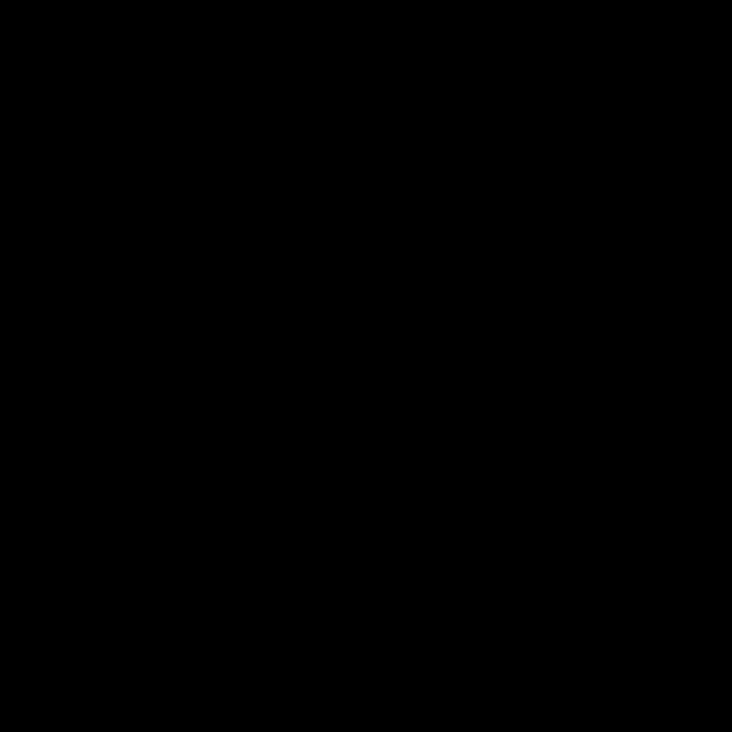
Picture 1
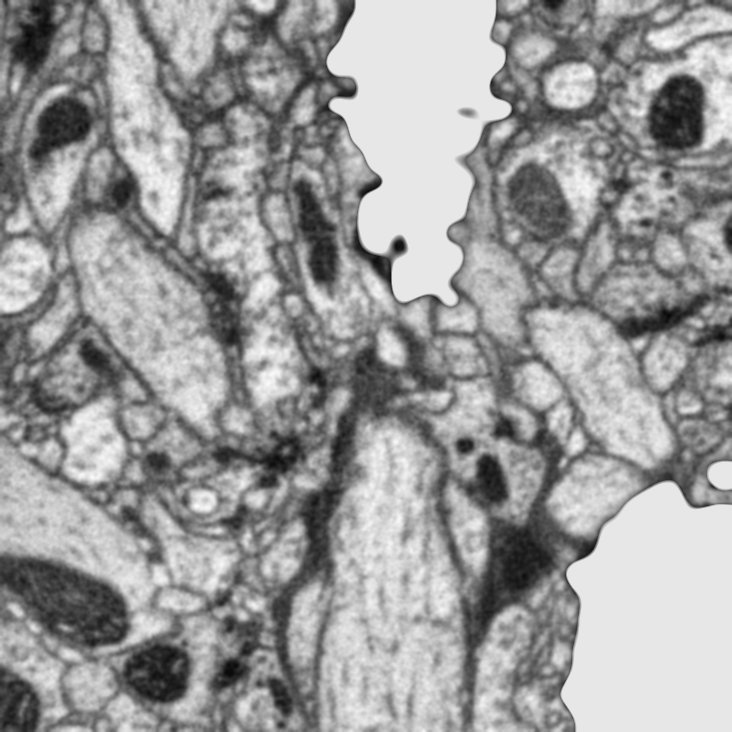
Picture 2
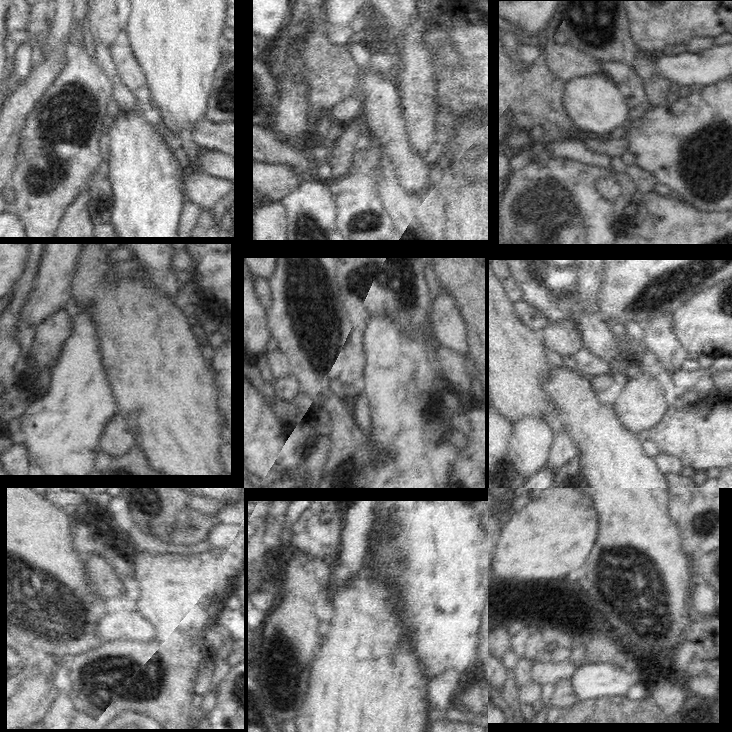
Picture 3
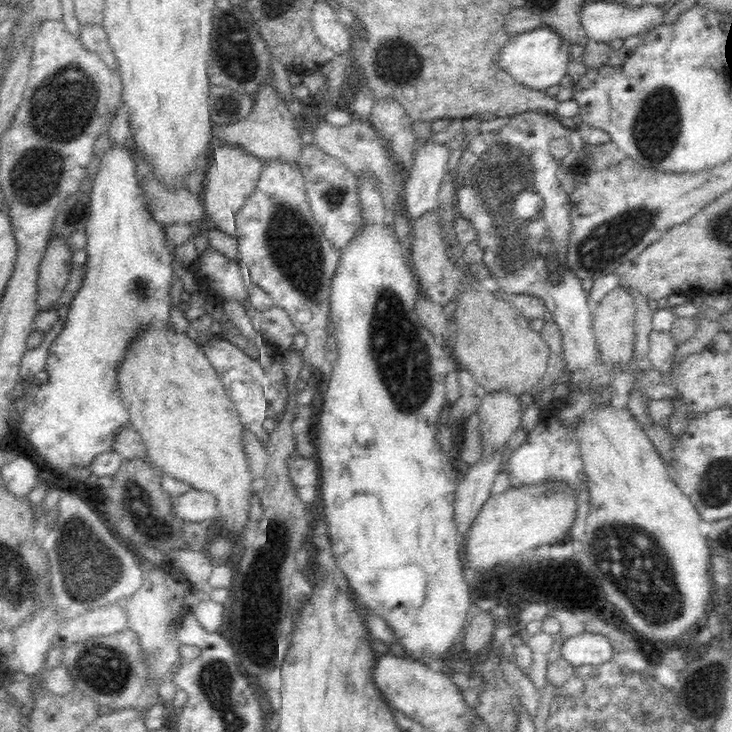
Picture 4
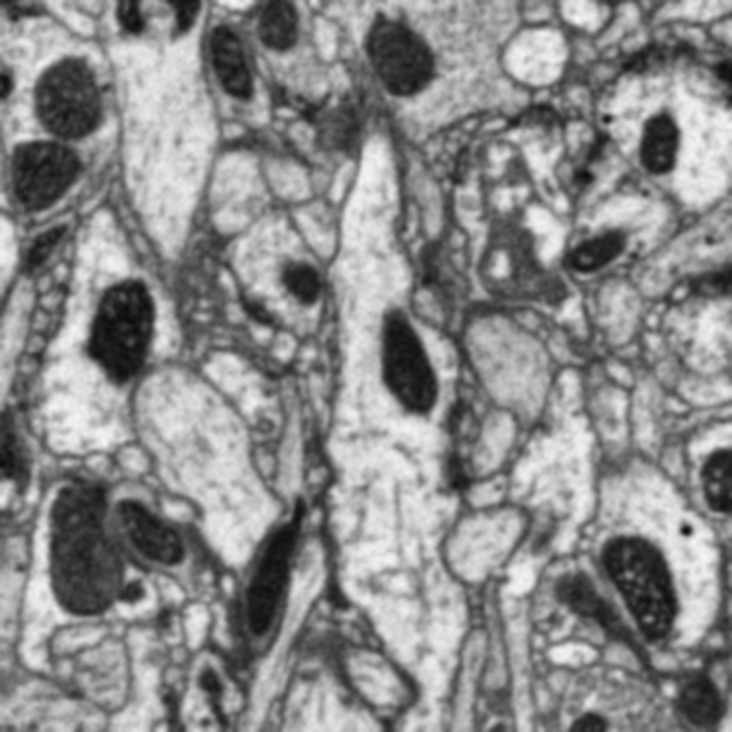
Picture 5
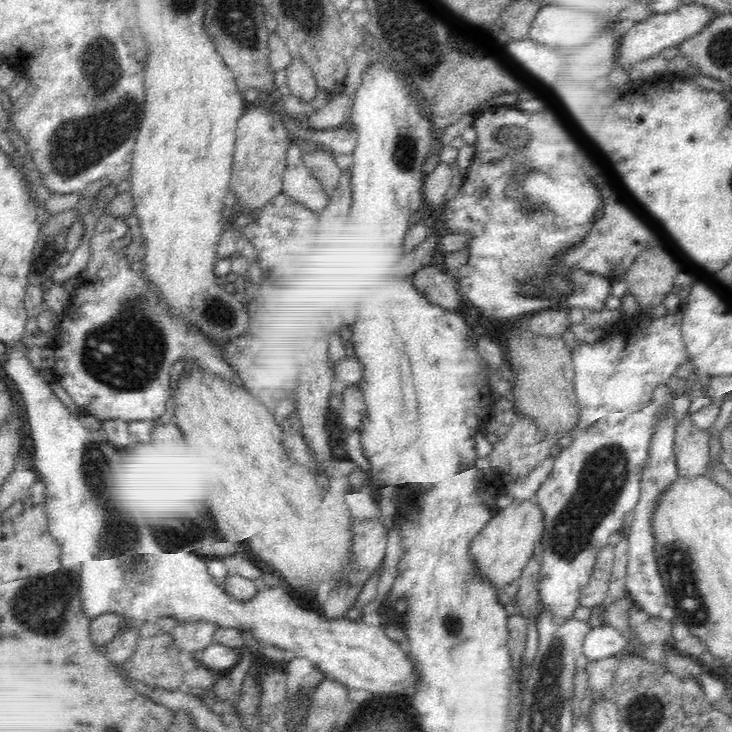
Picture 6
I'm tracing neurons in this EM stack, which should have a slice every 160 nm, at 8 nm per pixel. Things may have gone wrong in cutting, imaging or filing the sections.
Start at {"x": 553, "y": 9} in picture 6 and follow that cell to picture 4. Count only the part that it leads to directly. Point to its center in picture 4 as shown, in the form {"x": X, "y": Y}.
{"x": 603, "y": 21}

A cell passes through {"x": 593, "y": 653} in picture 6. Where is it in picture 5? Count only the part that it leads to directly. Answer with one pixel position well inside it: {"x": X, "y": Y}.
{"x": 576, "y": 655}

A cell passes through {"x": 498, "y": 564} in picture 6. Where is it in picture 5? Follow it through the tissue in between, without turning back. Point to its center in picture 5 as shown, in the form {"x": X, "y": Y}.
{"x": 484, "y": 541}

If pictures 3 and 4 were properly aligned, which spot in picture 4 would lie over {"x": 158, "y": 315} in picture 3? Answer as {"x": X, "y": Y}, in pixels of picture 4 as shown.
{"x": 149, "y": 309}

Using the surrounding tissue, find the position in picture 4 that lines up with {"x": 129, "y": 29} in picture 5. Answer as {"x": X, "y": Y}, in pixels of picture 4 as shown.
{"x": 132, "y": 27}

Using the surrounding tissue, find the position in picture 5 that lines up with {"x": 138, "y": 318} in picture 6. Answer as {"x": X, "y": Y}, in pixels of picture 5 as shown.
{"x": 123, "y": 341}

